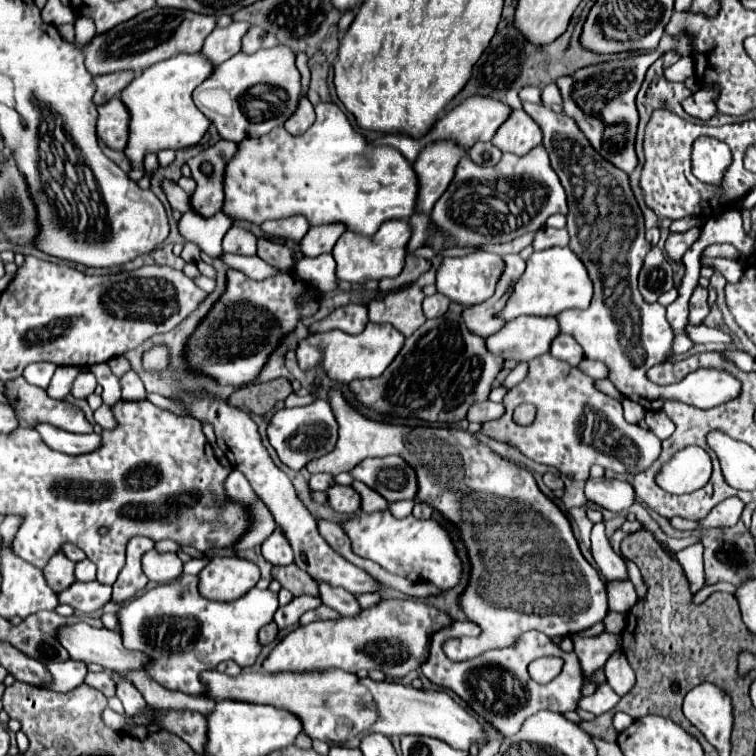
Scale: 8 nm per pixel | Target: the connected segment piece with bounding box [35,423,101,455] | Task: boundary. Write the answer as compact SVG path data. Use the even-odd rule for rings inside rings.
M39 423L39 427L35 427L35 429L39 431L43 441L51 449L67 453L67 455L91 453L101 445L101 437L97 437L97 435L75 435L75 433L63 431L63 429L47 425L47 423Z

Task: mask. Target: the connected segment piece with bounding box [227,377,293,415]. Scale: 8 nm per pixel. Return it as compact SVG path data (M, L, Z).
M281 377L275 381L257 383L251 387L237 389L229 395L227 403L233 407L247 409L249 413L255 413L255 415L265 415L275 407L277 401L285 401L291 393L293 393L291 383Z

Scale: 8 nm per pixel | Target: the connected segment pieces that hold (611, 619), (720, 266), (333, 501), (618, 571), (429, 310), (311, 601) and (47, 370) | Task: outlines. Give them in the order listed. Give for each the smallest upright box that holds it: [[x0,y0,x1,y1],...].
[[605,611,626,635],[701,257,743,283],[327,485,361,513],[591,523,629,581],[423,293,451,319],[275,595,321,629],[23,363,57,389]]

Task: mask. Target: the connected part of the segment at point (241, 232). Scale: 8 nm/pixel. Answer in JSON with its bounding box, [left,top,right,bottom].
[223,227,257,255]

